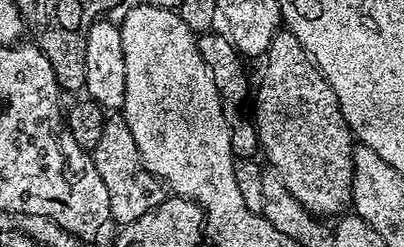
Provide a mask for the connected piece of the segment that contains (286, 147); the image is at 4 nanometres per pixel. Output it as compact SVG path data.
M287 30L277 32L274 42L270 42L264 62L264 77L260 80L260 89L254 92L254 119L262 156L264 152L267 163L275 168L286 190L294 194L296 201L307 212L317 218L329 218L340 211L343 213L343 208L349 207L352 198L354 137L340 112L338 98L330 82L326 82L302 42L298 42L298 38L294 38L294 34Z

